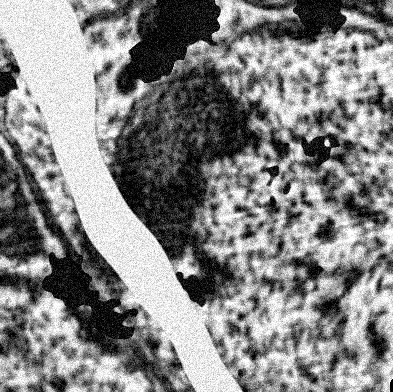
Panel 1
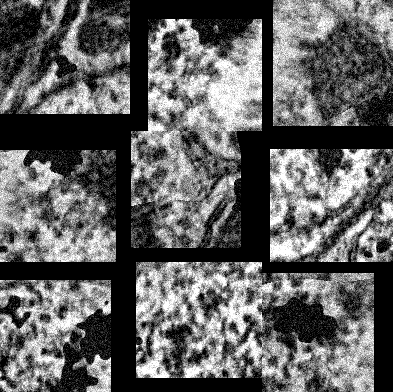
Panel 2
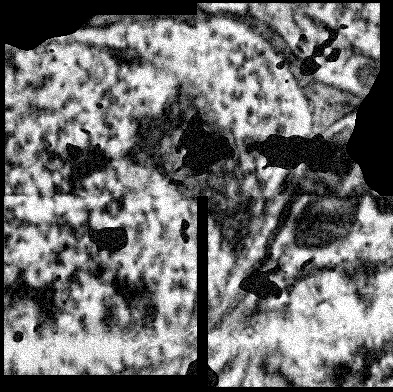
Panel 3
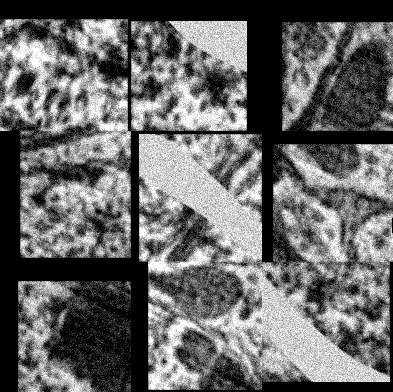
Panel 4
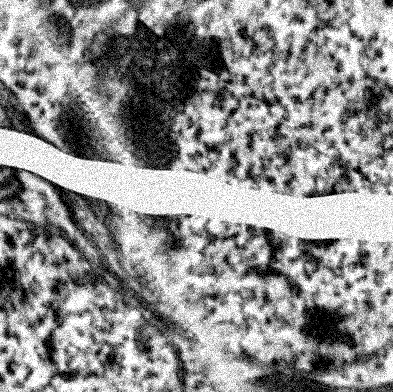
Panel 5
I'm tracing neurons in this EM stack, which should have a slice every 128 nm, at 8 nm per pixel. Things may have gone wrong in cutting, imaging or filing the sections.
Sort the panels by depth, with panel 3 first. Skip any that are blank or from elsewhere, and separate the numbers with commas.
3, 2, 1, 5, 4

